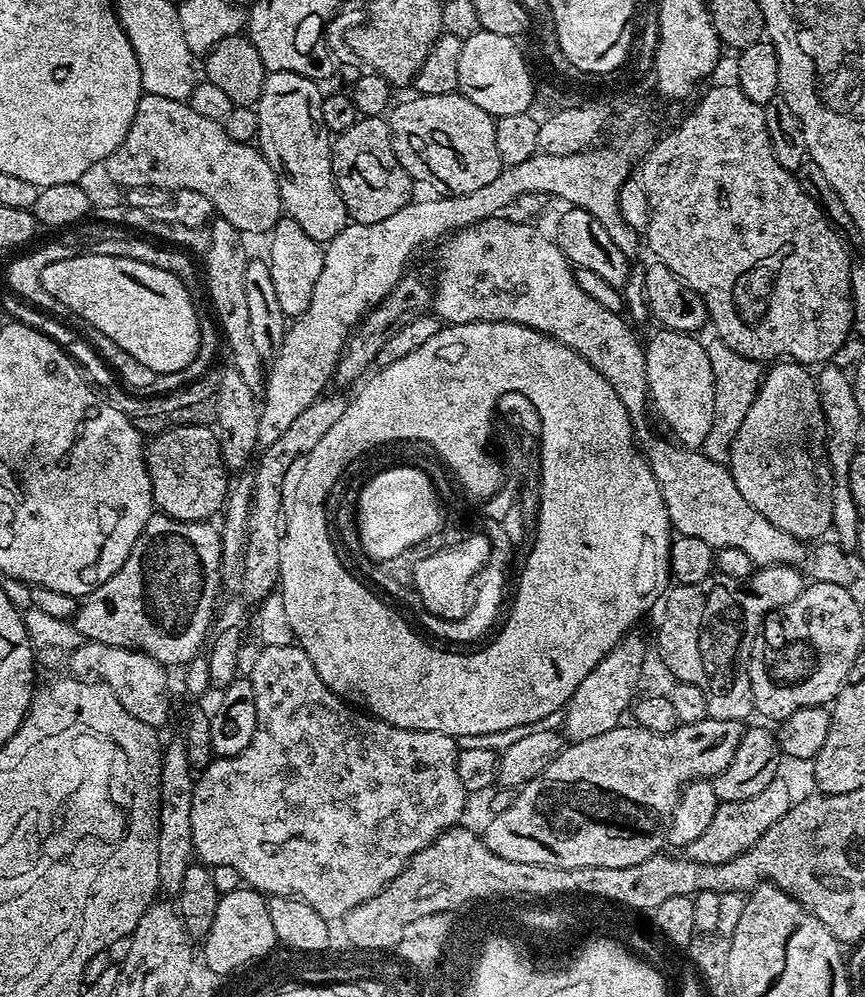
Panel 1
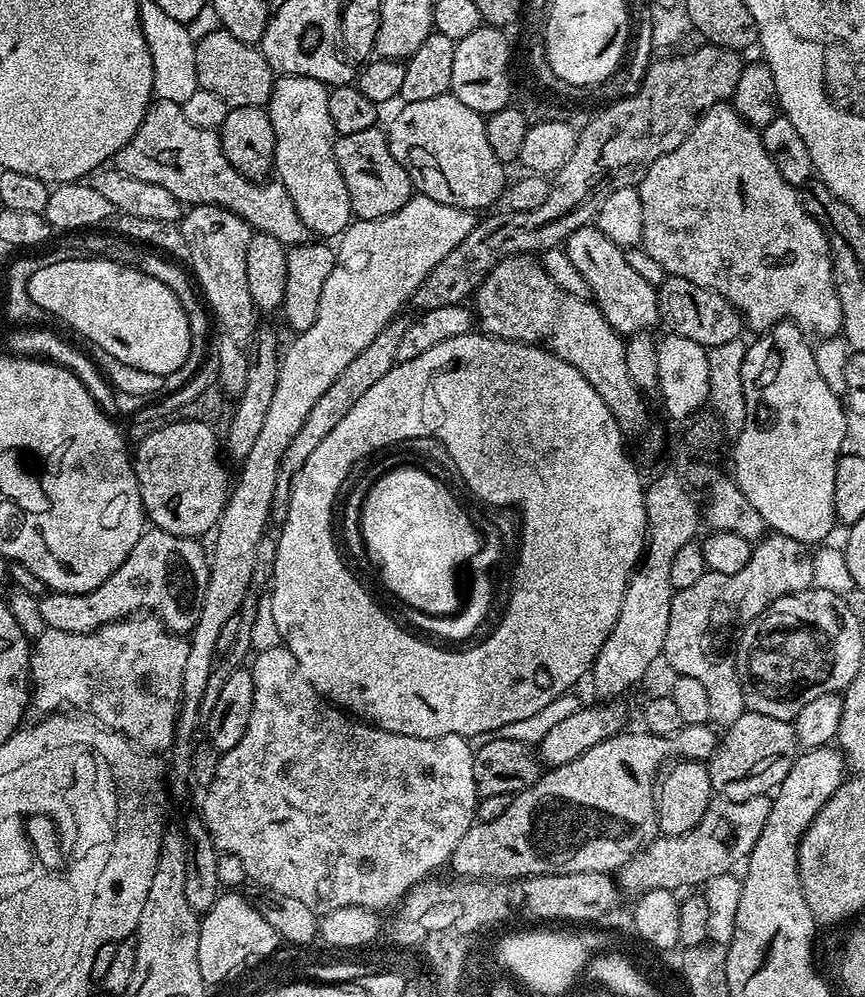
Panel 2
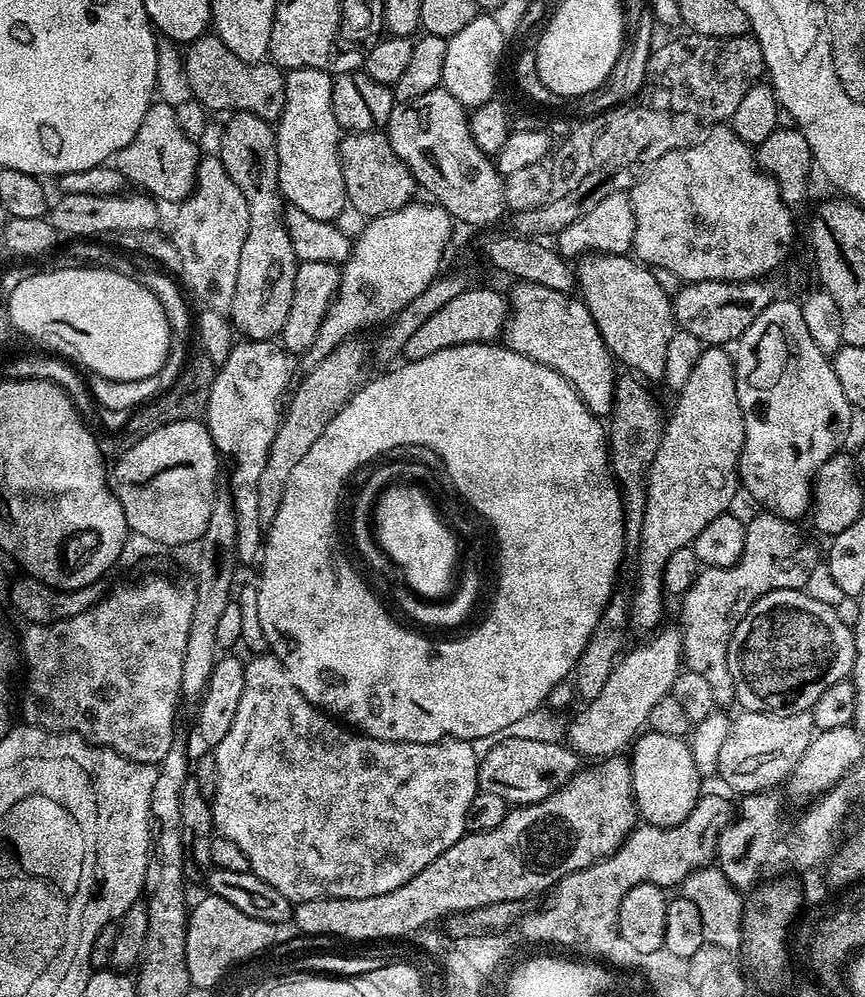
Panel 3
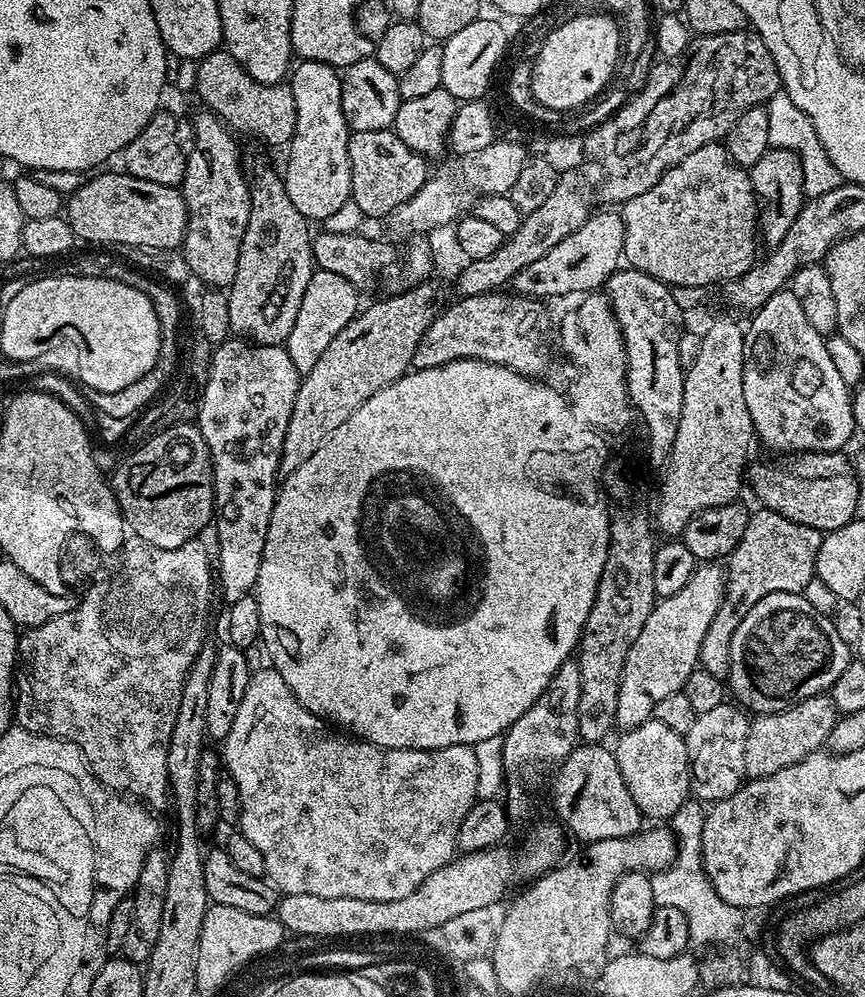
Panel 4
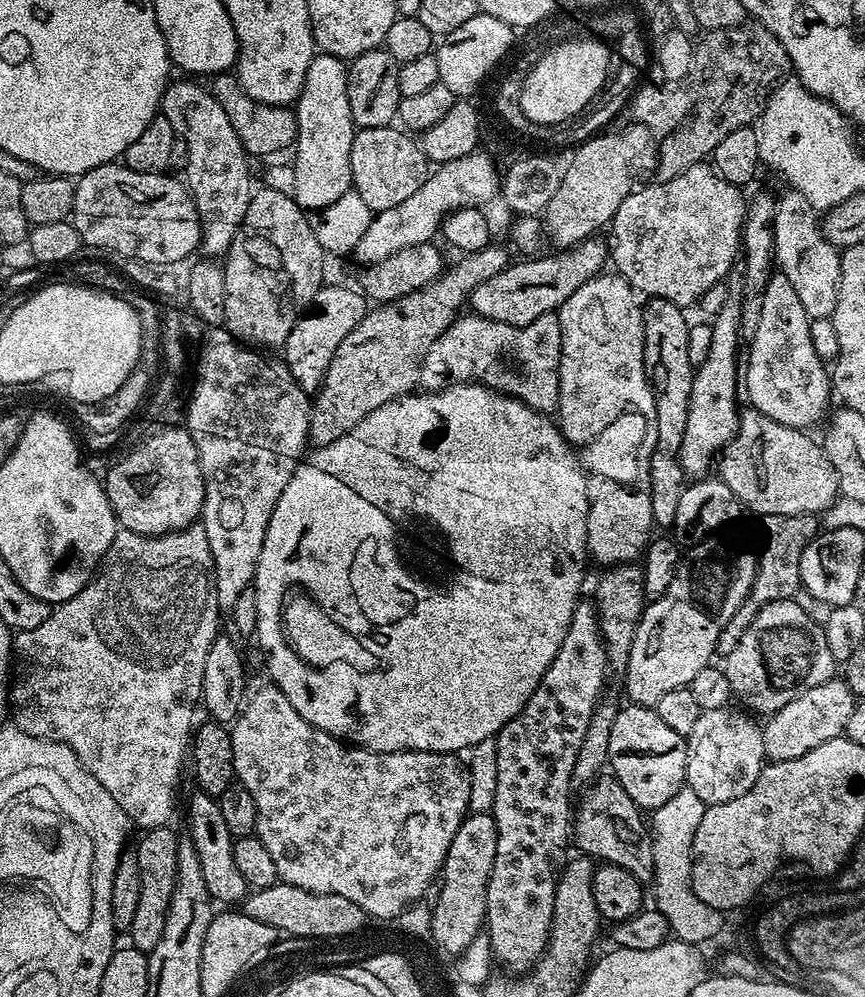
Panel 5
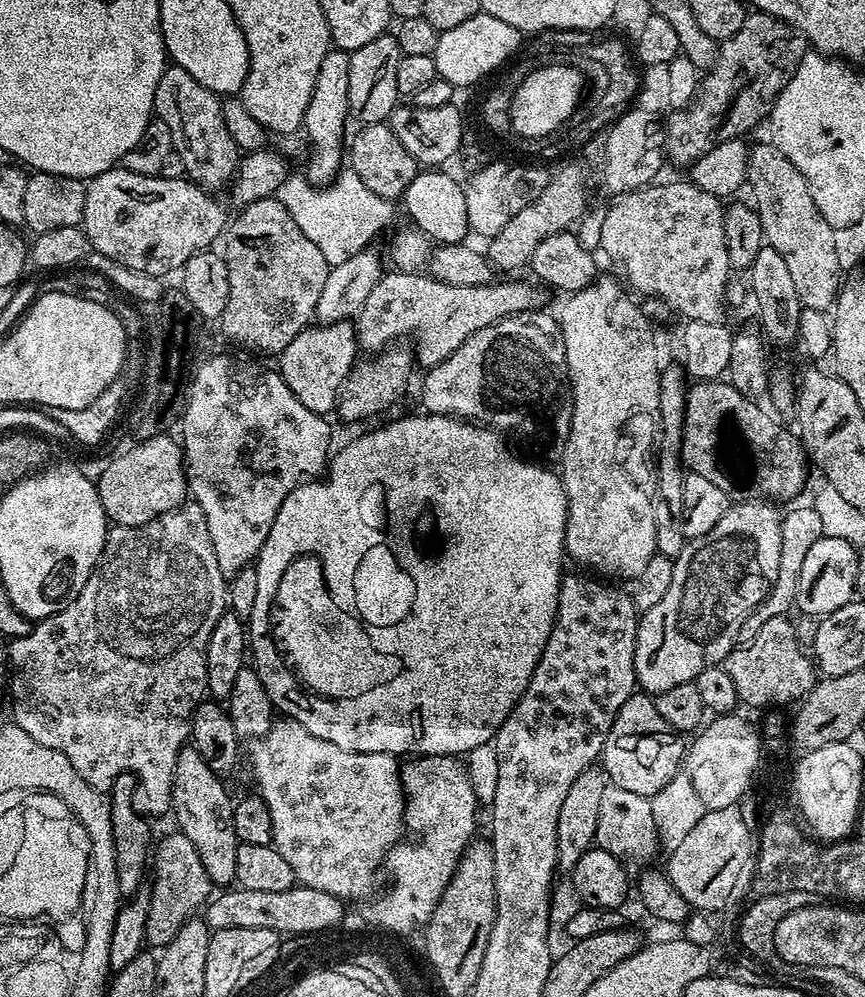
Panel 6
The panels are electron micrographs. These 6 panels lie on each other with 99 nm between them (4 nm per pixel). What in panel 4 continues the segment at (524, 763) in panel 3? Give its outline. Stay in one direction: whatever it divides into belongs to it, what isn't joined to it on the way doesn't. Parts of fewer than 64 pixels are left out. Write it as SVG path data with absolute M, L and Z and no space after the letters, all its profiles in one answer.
M581 743L550 776L552 804L560 815L559 823L580 842L589 844L606 838L633 836L642 828L640 811L622 778L622 770L618 770L615 751L604 747L608 746Z

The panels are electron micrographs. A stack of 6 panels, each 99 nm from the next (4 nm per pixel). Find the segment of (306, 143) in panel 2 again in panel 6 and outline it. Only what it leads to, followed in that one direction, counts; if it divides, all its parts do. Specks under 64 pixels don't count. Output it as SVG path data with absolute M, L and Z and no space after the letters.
M329 50L326 58L322 58L322 66L318 70L318 78L314 82L314 94L310 98L310 106L304 115L303 131L308 131L308 140L312 143L312 153L308 156L309 184L327 186L342 170L346 160L344 127L350 124L348 110L348 87L350 86L349 53Z

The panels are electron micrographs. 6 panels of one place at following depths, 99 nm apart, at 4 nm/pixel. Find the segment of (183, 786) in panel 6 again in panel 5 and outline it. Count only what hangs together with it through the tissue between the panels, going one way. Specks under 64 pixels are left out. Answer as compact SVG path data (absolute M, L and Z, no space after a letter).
M199 790L193 791L188 800L188 828L194 850L198 850L198 862L202 866L202 879L206 881L206 890L210 890L213 901L220 906L236 906L248 895L250 889L246 878L234 866L234 837L222 818L219 799L210 797Z

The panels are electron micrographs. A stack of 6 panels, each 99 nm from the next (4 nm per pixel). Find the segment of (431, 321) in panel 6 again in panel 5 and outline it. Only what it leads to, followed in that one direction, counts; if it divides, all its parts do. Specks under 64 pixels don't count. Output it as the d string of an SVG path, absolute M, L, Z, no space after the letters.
M589 238L567 250L555 253L557 256L537 255L535 258L520 258L509 263L494 278L482 282L470 297L470 308L475 315L485 316L510 326L526 326L542 314L556 312L564 302L586 281L594 279L605 271L610 248L600 238Z

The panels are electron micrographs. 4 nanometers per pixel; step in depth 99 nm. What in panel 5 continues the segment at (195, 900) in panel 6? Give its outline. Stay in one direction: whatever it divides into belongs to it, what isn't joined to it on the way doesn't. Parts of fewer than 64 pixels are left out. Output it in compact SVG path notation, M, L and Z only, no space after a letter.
M171 827L150 828L143 833L144 836L134 845L134 851L138 858L138 874L142 878L142 890L138 890L138 907L134 909L134 922L130 929L131 947L137 948L140 952L152 952L154 946L162 938L162 929L166 926L166 914L170 910L170 898L174 894L174 882L176 881L176 871L178 870L178 846L180 841L177 833L171 832Z

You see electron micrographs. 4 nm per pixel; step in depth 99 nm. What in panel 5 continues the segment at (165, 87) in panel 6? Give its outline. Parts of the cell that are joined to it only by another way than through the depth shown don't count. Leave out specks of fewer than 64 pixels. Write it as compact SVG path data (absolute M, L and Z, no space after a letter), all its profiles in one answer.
M188 78L180 79L184 80L178 81L177 84L176 81L169 83L168 87L164 89L164 97L160 100L160 112L171 122L177 137L185 140L189 151L189 164L182 171L182 176L186 181L188 193L196 203L196 209L202 221L200 248L205 257L220 258L232 245L232 240L236 237L236 229L239 228L242 218L246 218L246 210L252 201L254 185L252 185L251 178L248 177L250 157L244 151L238 134L234 134L234 126L230 126L230 118L226 118L226 110L218 106L211 91L205 85L204 88L200 85L203 83L193 82Z

